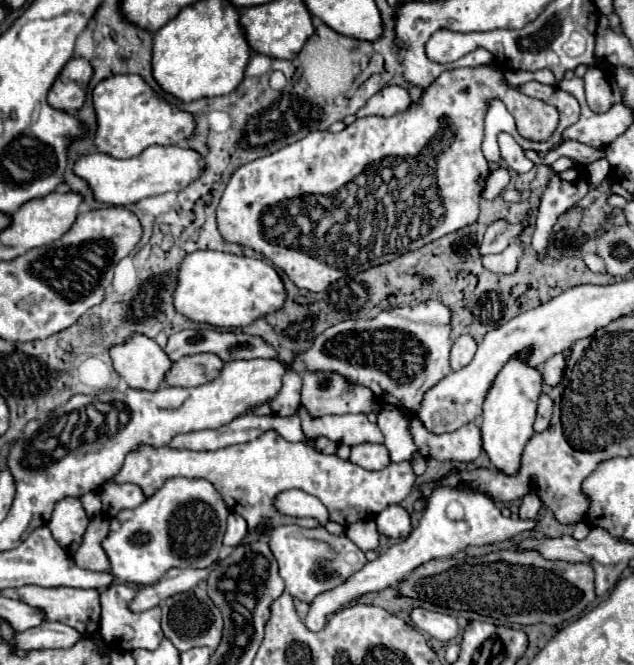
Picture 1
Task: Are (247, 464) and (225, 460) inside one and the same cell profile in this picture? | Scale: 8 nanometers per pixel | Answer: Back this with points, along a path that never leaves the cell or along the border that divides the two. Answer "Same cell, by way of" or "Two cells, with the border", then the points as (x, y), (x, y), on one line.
Same cell, by way of (236, 463)

